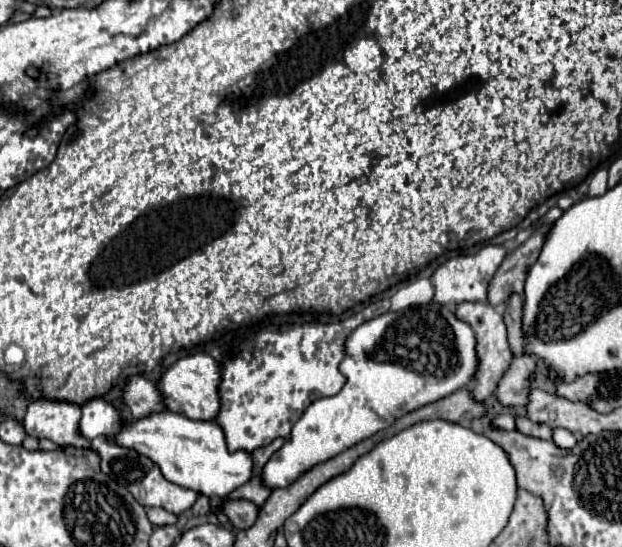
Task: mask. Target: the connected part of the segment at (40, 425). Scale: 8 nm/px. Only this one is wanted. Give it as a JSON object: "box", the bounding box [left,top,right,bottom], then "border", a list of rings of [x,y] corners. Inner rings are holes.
{"box":[23,402,89,448],"border":[[[33,402],[27,408],[23,428],[27,436],[37,440],[49,438],[59,446],[89,448],[89,440],[81,438],[77,424],[81,418],[81,408],[67,402]]]}

